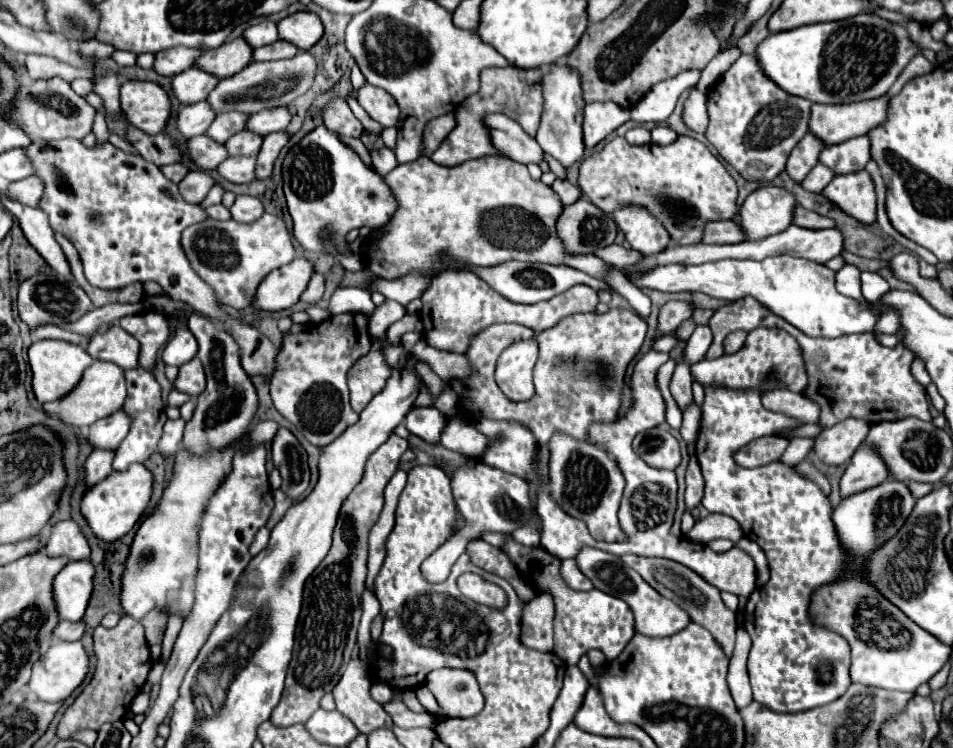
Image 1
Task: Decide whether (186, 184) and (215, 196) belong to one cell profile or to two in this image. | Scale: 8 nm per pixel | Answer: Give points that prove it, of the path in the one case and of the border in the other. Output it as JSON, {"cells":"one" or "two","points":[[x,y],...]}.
{"cells":"two","points":[[200,204],[202,203],[202,201],[204,201],[209,191],[216,184]]}

